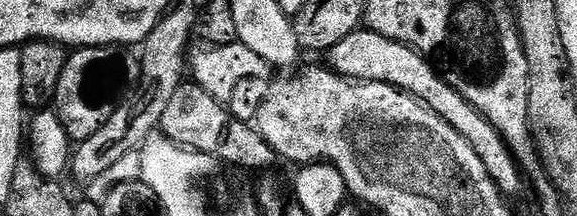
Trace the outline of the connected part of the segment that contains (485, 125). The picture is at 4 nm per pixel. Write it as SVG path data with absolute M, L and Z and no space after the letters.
M358 27L351 35L347 35L347 39L339 39L335 47L328 49L327 57L329 57L328 68L343 78L350 81L387 83L394 85L402 93L409 93L416 97L431 112L439 114L451 128L459 131L459 135L463 135L467 143L471 143L475 155L483 159L483 167L487 167L493 182L502 194L510 195L509 193L520 191L521 181L523 185L521 166L517 164L516 157L506 147L504 137L474 105L467 103L458 95L457 90L442 74L440 77L425 62L428 61L426 54L414 49L412 45L404 45L379 35L374 29Z

